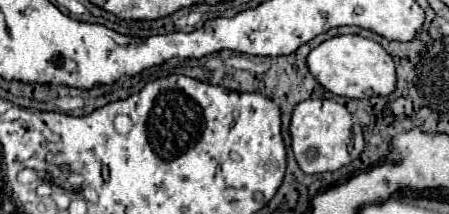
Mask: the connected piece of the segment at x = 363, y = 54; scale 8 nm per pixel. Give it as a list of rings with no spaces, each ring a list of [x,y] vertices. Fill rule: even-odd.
[[[340,35],[326,39],[308,55],[308,69],[324,89],[346,99],[386,97],[396,91],[394,61],[380,43],[360,35]]]

